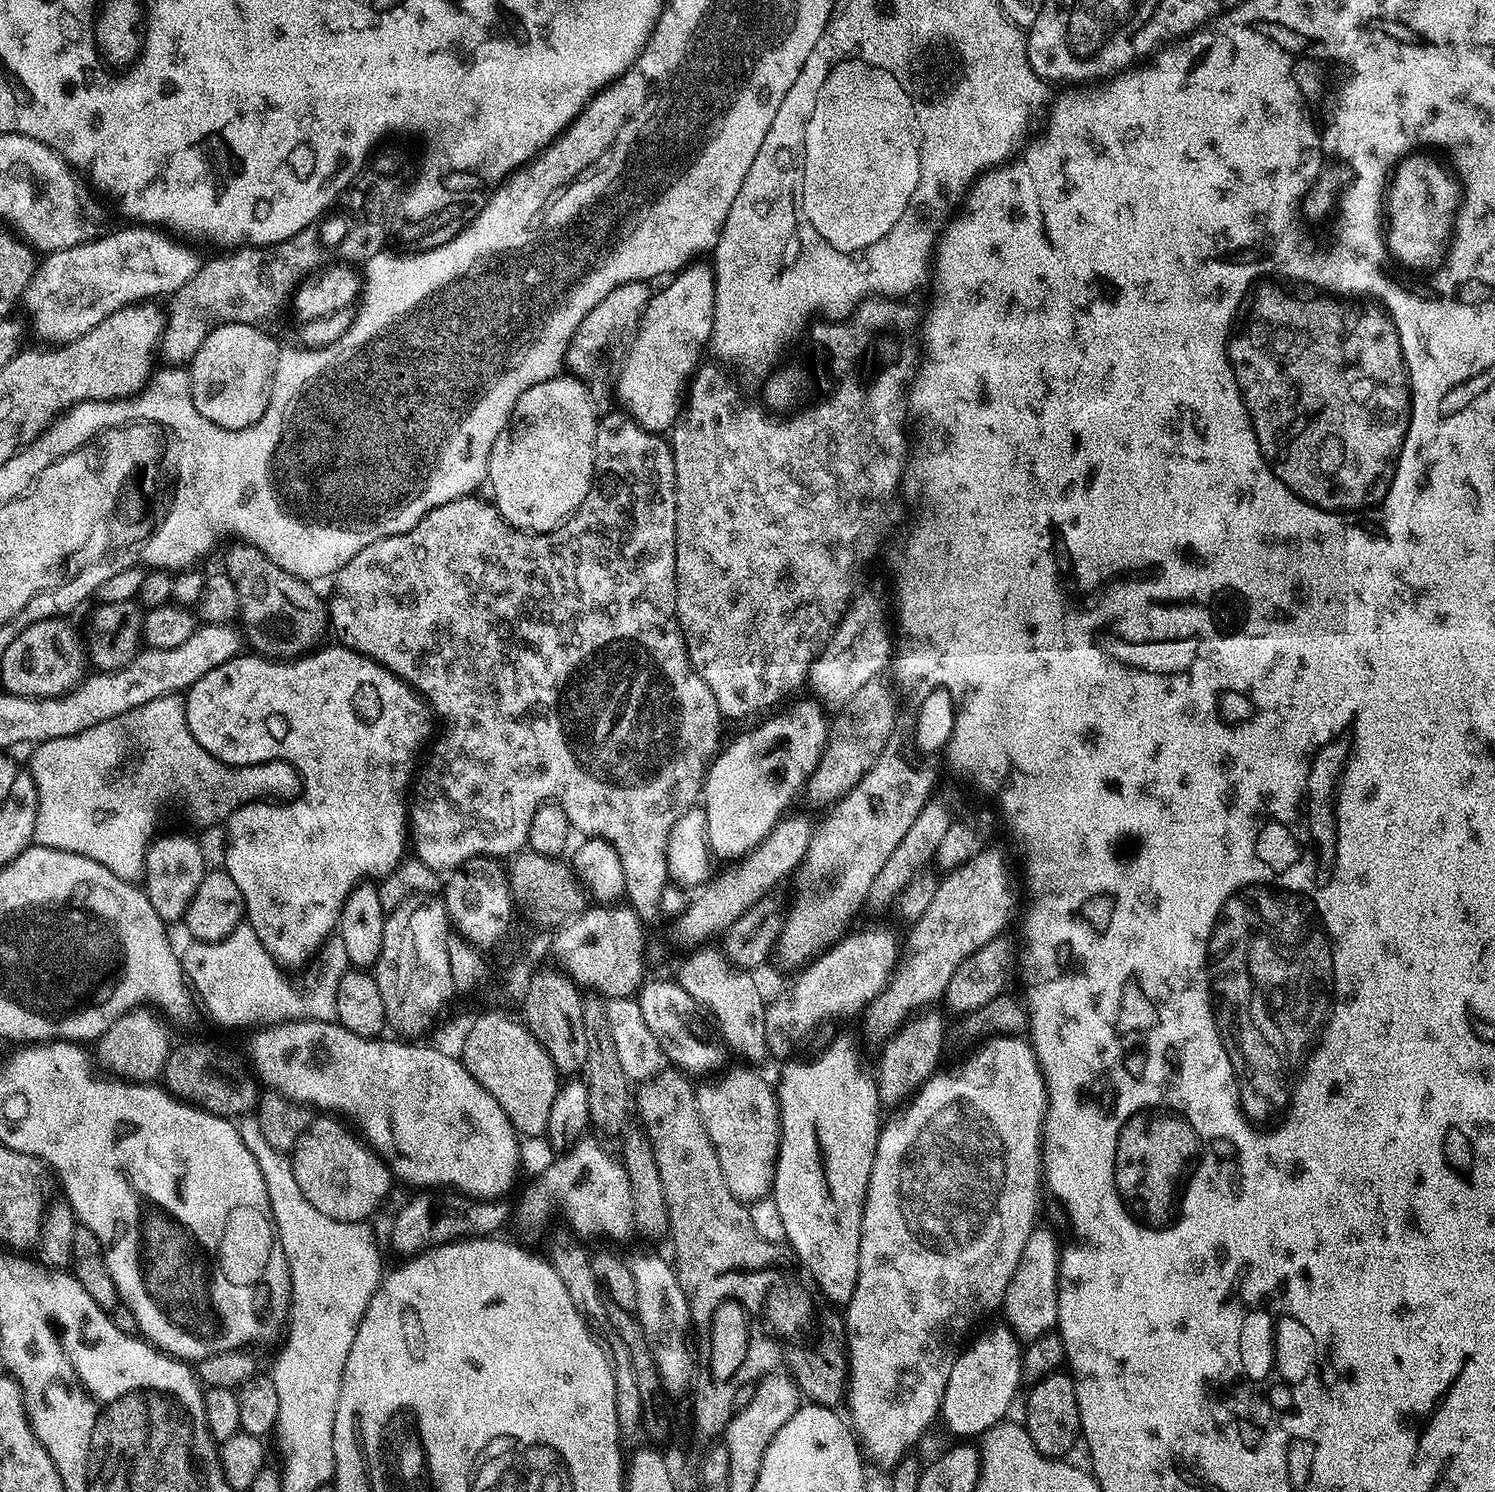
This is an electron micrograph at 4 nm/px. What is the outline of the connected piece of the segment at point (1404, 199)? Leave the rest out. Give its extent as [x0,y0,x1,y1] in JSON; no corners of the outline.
[1386,150,1462,270]

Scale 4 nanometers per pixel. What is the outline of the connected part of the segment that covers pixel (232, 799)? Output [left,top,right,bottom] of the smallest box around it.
[30,694,302,882]

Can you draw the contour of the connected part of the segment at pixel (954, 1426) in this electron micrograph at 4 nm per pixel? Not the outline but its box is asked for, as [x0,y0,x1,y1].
[942,1326,1022,1438]

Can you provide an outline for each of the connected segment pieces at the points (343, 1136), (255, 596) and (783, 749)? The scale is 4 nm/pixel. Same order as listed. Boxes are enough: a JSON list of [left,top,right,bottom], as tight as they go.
[[291,1114,394,1222],[223,542,330,662],[702,699,828,858]]

